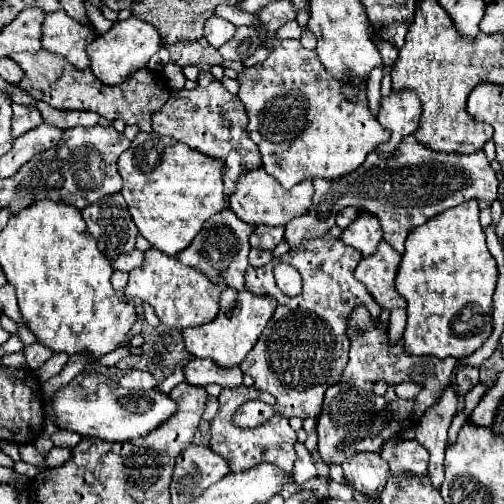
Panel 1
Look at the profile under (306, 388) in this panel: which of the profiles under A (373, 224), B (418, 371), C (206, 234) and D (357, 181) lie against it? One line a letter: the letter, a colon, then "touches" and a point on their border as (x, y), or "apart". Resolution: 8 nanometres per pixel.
A: touches (351, 246)
B: touches (348, 350)
C: touches (244, 277)
D: touches (309, 238)

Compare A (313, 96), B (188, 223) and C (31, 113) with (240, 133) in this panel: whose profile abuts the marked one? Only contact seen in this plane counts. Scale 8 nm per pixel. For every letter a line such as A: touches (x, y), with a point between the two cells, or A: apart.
A: touches (246, 128)
B: touches (200, 153)
C: apart

